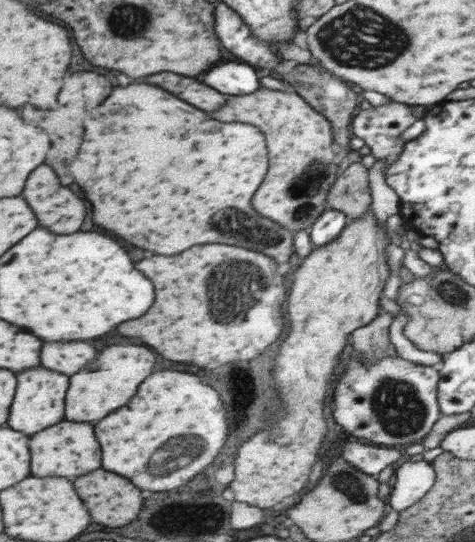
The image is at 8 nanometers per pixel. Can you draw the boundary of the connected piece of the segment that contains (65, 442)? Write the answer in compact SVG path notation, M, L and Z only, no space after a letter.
M62 420L30 437L31 474L33 476L65 476L75 480L81 472L93 472L101 466L101 446L95 438L93 424Z

